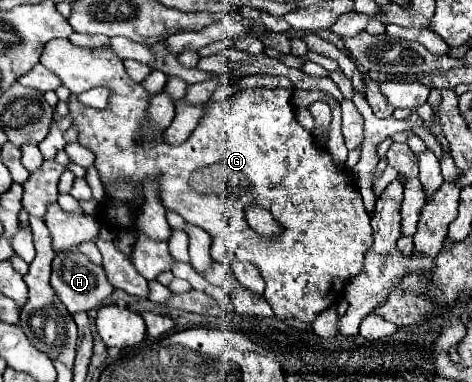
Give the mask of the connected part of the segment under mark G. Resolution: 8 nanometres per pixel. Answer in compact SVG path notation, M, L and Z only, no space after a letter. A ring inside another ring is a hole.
M52 39L46 43L40 63L60 77L62 85L72 91L68 109L72 115L72 125L78 129L78 143L96 155L96 169L102 183L108 185L118 179L132 181L136 190L143 195L144 183L152 179L162 185L162 203L166 209L178 211L188 223L202 227L212 237L212 257L222 263L230 261L250 261L258 265L266 291L264 297L274 309L278 319L298 319L302 323L312 323L324 309L334 305L342 295L348 279L362 271L362 259L372 243L370 217L362 205L362 197L350 181L350 175L332 161L328 151L316 145L310 131L298 125L292 105L292 89L244 89L236 91L230 99L222 103L212 103L206 107L208 117L198 121L186 143L180 147L166 145L158 139L154 145L134 147L134 137L140 137L142 121L146 119L146 107L150 95L144 87L132 81L122 65L122 59L110 51L110 47L78 47L68 39ZM92 87L108 87L110 99L106 109L90 109L82 105L76 95ZM248 205L262 205L272 211L284 227L284 233L276 241L262 239L252 231L244 219L244 209Z

